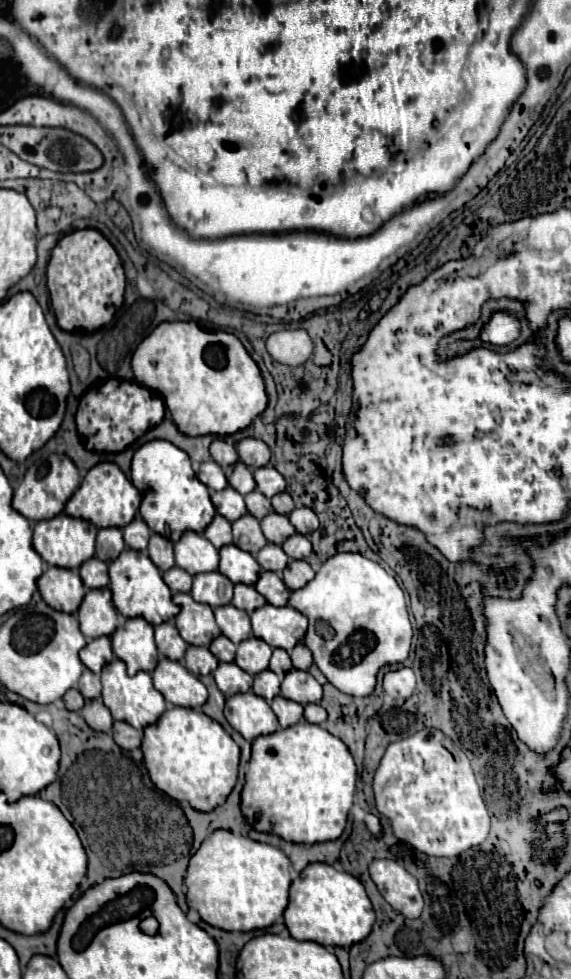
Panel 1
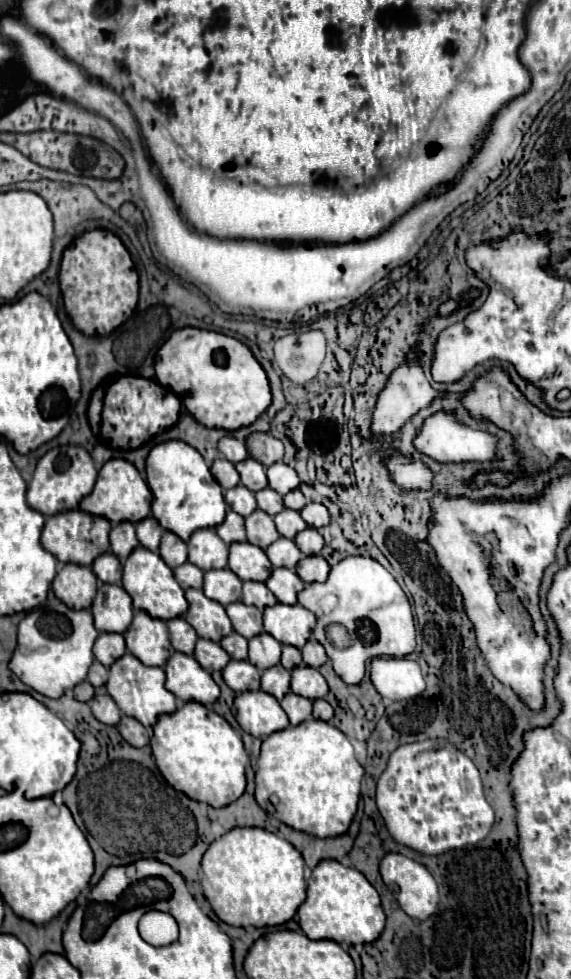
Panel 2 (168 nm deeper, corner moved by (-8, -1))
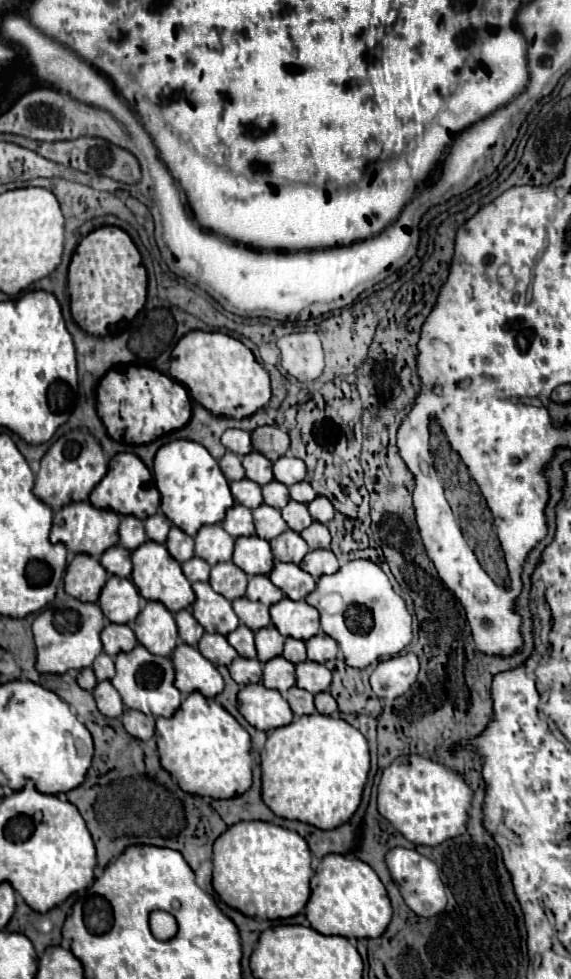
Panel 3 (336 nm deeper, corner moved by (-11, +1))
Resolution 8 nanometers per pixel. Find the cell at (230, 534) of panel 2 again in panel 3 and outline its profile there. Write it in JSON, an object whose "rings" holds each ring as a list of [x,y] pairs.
{"rings":[[[233,505],[227,515],[225,515],[225,521],[221,523],[221,527],[233,537],[249,537],[249,535],[255,535],[255,527],[253,527],[253,519],[251,519],[251,511],[243,505]]]}

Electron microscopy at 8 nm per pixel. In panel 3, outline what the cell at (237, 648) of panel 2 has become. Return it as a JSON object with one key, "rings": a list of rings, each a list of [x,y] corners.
{"rings":[[[239,625],[239,629],[235,629],[233,633],[227,635],[227,641],[229,645],[241,655],[241,657],[247,657],[247,659],[255,659],[257,653],[255,653],[255,645],[253,645],[253,631],[247,629],[245,625]]]}

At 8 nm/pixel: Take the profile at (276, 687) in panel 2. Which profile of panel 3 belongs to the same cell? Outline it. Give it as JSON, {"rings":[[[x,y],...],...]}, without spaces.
{"rings":[[[273,657],[265,663],[263,685],[267,689],[277,689],[279,693],[285,693],[295,685],[295,665],[289,663],[285,657]]]}

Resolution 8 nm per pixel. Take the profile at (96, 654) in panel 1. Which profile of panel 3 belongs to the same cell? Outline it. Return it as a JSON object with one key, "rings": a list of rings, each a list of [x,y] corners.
{"rings":[[[109,623],[101,631],[101,641],[103,641],[103,651],[111,657],[115,657],[121,651],[131,651],[137,645],[137,639],[135,639],[135,633],[131,631],[131,627],[115,625],[115,623]]]}

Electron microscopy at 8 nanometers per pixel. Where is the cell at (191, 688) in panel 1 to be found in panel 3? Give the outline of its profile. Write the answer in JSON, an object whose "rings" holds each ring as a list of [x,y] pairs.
{"rings":[[[179,643],[171,655],[175,667],[175,687],[189,695],[193,691],[215,699],[223,691],[223,679],[215,665],[207,661],[197,647]]]}

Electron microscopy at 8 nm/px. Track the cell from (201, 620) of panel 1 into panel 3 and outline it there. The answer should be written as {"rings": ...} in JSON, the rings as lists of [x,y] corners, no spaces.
{"rings":[[[193,583],[195,589],[195,605],[191,607],[193,617],[207,633],[229,635],[237,629],[239,619],[223,595],[215,593],[209,583]]]}

